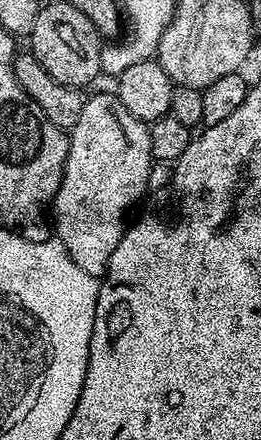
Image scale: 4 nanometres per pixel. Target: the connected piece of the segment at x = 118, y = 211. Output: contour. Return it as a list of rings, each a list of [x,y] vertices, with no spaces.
[[[91,95],[87,104],[81,109],[81,117],[77,117],[74,127],[70,128],[69,153],[65,161],[65,169],[61,177],[61,185],[55,194],[55,202],[49,211],[55,215],[54,238],[67,250],[69,257],[85,273],[96,277],[102,276],[109,265],[109,257],[113,257],[113,249],[121,241],[123,232],[128,226],[127,214],[135,207],[135,202],[142,195],[148,194],[147,178],[153,164],[151,157],[151,132],[148,124],[141,122],[125,105],[121,105],[118,95]]]

